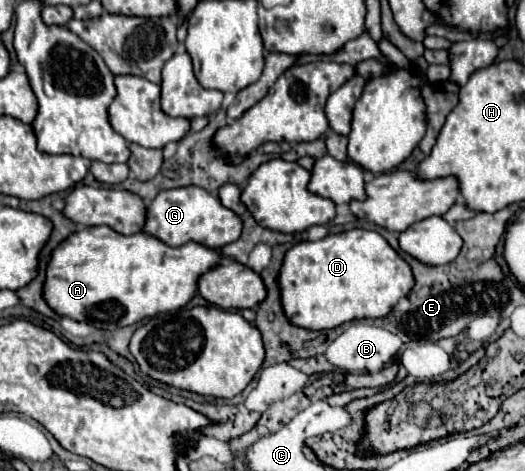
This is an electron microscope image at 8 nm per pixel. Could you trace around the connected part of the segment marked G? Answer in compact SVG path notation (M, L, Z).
M185 186L173 190L161 190L155 200L147 206L143 232L159 238L167 246L181 246L187 242L197 242L205 248L219 250L225 244L231 244L239 238L243 224L235 212L223 208L219 198L211 196L207 190L199 186Z

